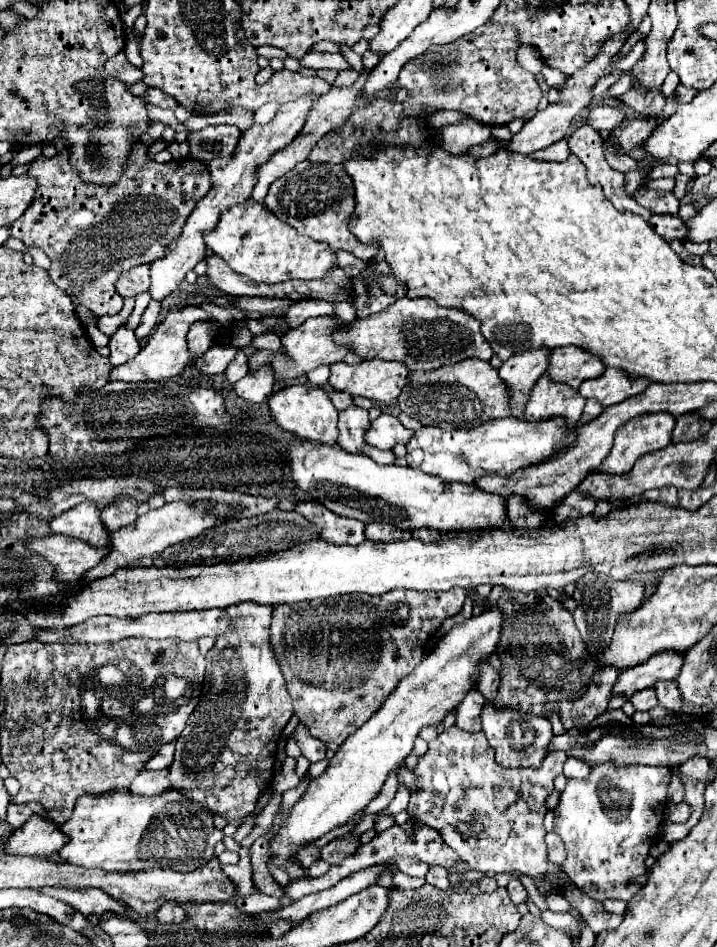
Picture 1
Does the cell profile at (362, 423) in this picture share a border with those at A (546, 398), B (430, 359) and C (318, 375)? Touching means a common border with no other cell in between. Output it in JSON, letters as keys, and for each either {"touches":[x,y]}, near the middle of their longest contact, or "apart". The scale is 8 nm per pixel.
{"A":"apart","B":"apart","C":"apart"}

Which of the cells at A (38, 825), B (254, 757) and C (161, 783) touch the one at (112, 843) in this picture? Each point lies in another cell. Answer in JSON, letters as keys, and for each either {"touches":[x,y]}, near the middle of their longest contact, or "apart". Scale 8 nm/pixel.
{"A":{"touches":[65,836]},"B":{"touches":[192,799]},"C":{"touches":[147,795]}}

